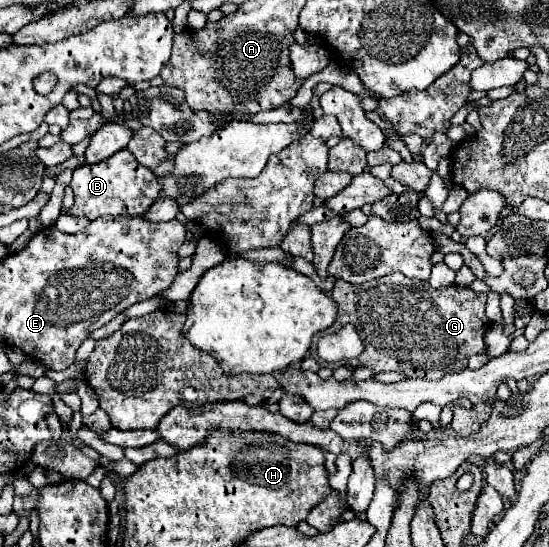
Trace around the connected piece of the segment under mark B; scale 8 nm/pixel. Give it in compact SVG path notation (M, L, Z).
M126 148L116 152L104 162L98 164L84 164L74 170L72 176L72 188L76 194L76 200L66 214L72 216L86 216L90 220L98 216L142 216L154 200L160 196L160 184L154 176L154 172L142 164L136 162L132 152Z

